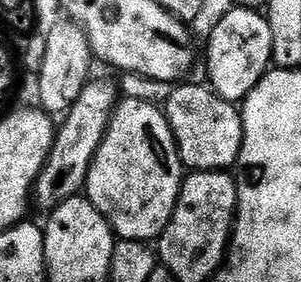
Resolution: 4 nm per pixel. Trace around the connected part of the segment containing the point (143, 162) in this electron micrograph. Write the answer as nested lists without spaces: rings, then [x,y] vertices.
[[[122,98],[110,114],[103,140],[87,171],[84,195],[122,240],[153,241],[178,198],[177,168],[178,148],[165,111],[146,100]]]

